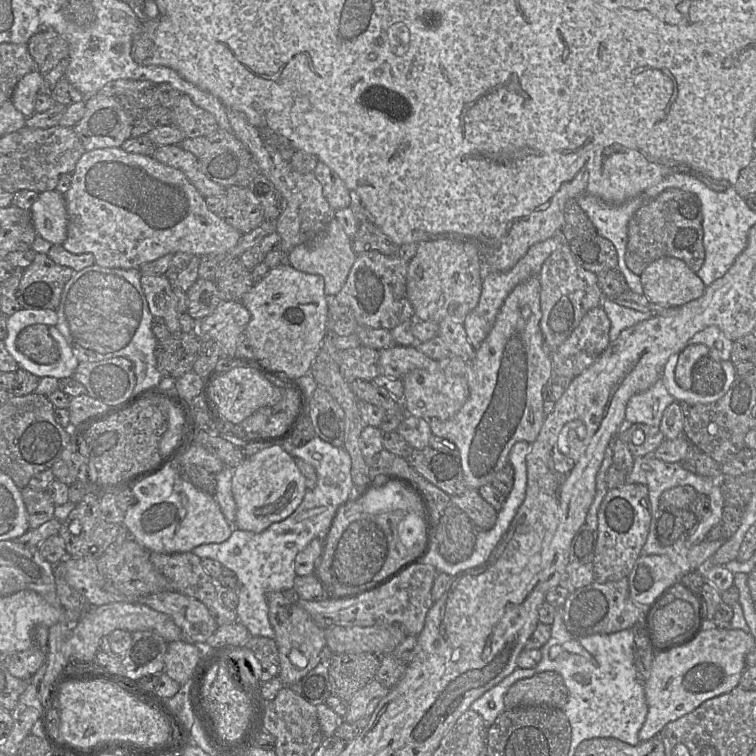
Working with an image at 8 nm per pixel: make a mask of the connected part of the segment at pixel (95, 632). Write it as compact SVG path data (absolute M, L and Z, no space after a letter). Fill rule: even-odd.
M113 602L100 606L93 605L78 622L72 625L72 660L94 661L102 637L110 635L116 629L126 630L131 633L153 630L168 643L185 640L182 630L175 624L172 617L140 602Z

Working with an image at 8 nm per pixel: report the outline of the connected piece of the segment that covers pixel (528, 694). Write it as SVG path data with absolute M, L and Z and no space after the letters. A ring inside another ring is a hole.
M544 671L516 681L504 695L504 705L506 709L520 706L562 709L568 696L563 677L555 671Z

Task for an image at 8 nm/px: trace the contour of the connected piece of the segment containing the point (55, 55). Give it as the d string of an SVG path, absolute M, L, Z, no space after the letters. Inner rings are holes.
M53 29L41 31L28 41L28 49L36 69L45 75L62 59L69 57L69 44Z

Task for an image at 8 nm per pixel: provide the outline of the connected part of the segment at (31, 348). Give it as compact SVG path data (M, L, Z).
M33 324L22 329L16 338L16 348L28 359L41 365L55 364L61 357L60 346L45 324Z

